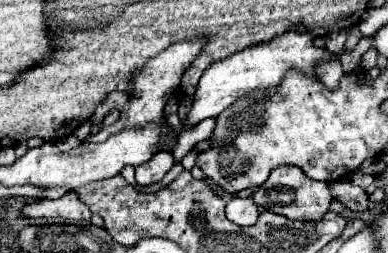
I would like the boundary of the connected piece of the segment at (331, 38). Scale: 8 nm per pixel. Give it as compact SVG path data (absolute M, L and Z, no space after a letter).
M331 32L331 34L327 34L325 36L325 48L339 56L345 50L345 32L335 32L335 34Z

